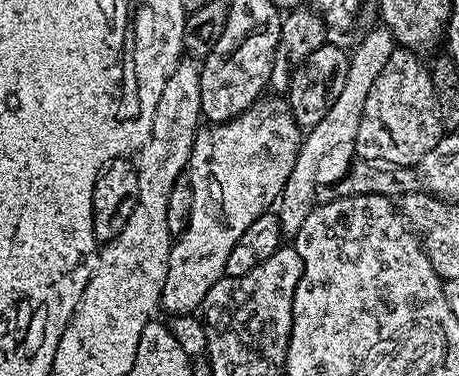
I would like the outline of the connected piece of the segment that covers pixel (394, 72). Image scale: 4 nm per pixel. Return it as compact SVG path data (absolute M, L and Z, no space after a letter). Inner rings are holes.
M397 47L371 86L355 137L356 156L363 161L416 166L441 142L443 126L437 114L430 70L416 52Z

